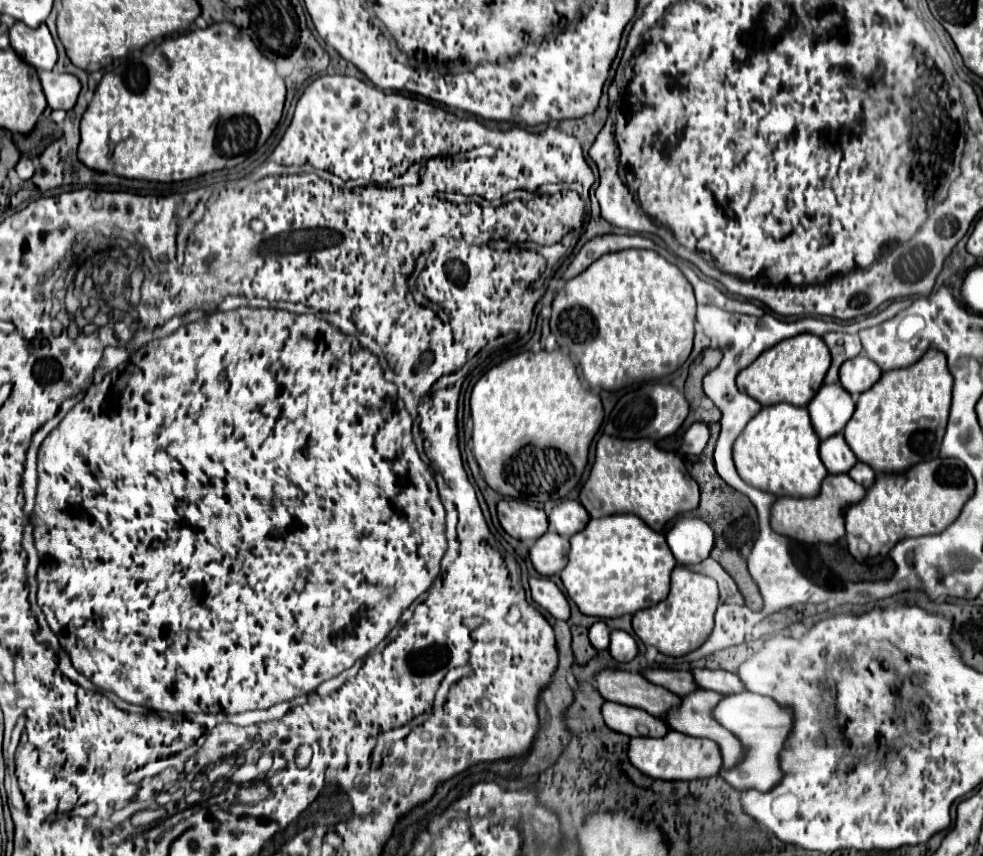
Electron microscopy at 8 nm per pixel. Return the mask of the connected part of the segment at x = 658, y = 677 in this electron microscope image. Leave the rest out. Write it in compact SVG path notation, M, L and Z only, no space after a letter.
M648 668L648 670L642 670L640 674L648 682L652 682L652 684L668 688L676 696L686 696L686 694L690 694L690 692L696 690L696 684L694 684L690 672L664 670L664 668Z

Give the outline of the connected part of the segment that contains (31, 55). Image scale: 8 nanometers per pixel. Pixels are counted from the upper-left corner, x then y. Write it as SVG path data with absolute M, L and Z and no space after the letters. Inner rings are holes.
M16 22L10 28L10 46L36 70L52 70L58 60L58 50L46 24L40 28L26 28L26 24Z

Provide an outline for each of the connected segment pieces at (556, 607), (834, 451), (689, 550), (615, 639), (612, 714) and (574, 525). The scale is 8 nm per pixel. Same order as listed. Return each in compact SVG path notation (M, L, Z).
M530 578L530 590L532 590L532 600L548 610L554 618L558 620L568 620L570 618L570 606L562 590L550 580L550 578Z
M834 434L820 442L820 458L830 474L848 472L852 464L856 464L856 456L852 454L842 434Z
M684 516L668 530L666 542L678 564L692 566L710 556L710 550L714 548L714 532L704 520Z
M612 630L610 632L610 654L618 662L630 662L638 654L636 640L624 632L624 630Z
M604 702L602 704L602 718L606 722L608 728L626 734L626 736L664 736L668 732L668 726L640 710L640 708L630 708L630 706L622 706L622 704L614 704L614 702Z
M578 500L560 502L558 506L554 506L554 510L548 516L550 530L554 530L554 532L558 532L560 536L566 536L566 538L580 532L588 524L588 520L590 520L590 516Z

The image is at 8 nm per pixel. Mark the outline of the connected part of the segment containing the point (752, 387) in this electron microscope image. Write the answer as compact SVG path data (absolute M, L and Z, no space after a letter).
M800 334L782 340L772 350L762 352L740 376L736 378L738 388L758 400L762 406L772 406L776 402L788 402L794 406L806 406L824 382L830 368L830 352L822 338L816 334Z

